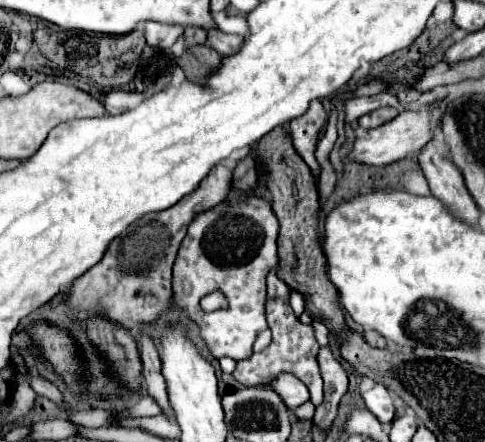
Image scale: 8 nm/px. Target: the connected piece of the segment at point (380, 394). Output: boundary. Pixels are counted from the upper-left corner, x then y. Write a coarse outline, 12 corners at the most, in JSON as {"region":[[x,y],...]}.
{"region":[[383,384],[363,392],[379,422],[393,420],[393,398]]}

